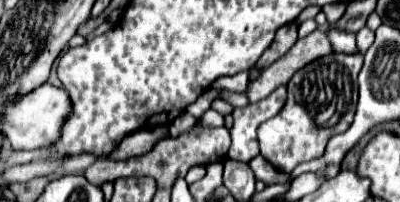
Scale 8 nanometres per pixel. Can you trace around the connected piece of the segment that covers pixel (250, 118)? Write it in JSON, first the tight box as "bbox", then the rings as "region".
{"bbox":[226,87,286,163],"region":[[[278,87],[272,95],[268,95],[260,103],[250,103],[242,109],[236,107],[232,113],[234,127],[230,129],[232,145],[226,157],[234,161],[244,161],[244,163],[254,159],[260,153],[258,139],[256,139],[258,125],[278,115],[284,103],[286,103],[286,87]]]}

